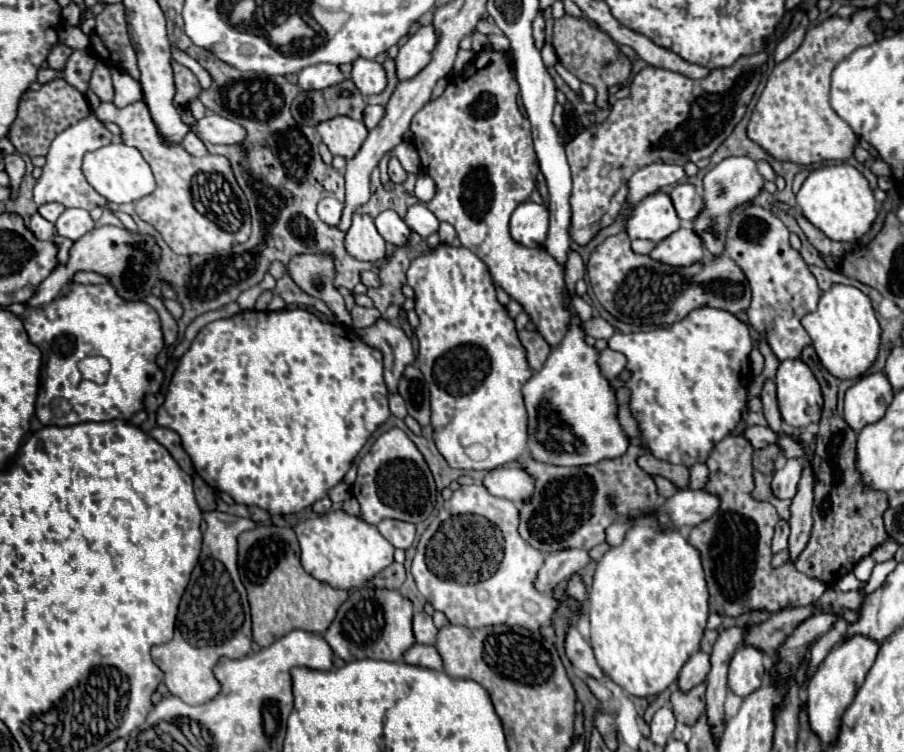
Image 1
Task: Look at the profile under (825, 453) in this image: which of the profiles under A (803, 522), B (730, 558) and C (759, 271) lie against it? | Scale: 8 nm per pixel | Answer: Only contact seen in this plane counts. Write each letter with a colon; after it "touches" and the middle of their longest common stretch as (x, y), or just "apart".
A: touches (811, 513)
B: touches (809, 575)
C: touches (802, 349)

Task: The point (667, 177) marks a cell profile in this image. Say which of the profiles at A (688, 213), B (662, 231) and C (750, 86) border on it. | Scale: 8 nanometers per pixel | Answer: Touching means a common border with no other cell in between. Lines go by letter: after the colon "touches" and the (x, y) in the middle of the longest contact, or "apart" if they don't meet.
A: touches (675, 184)
B: touches (649, 194)
C: touches (643, 167)

